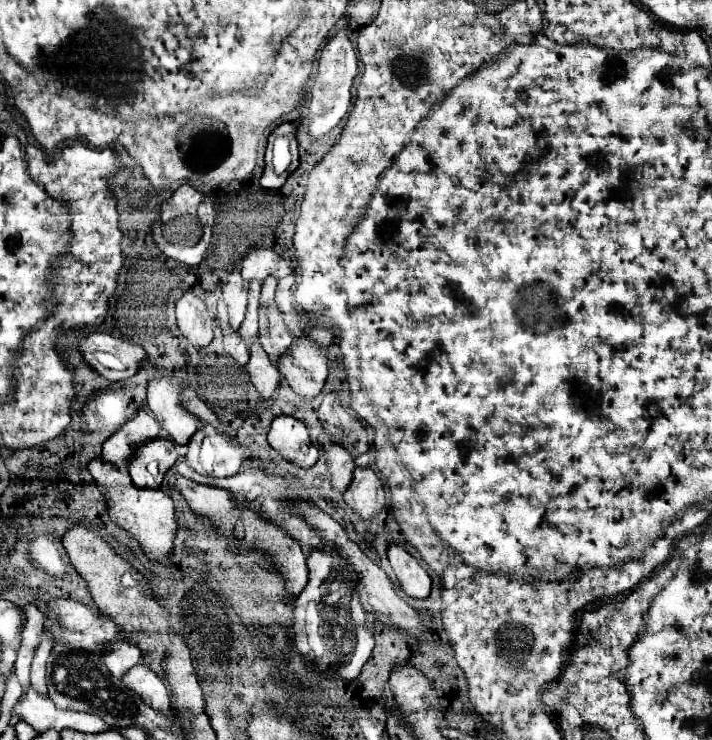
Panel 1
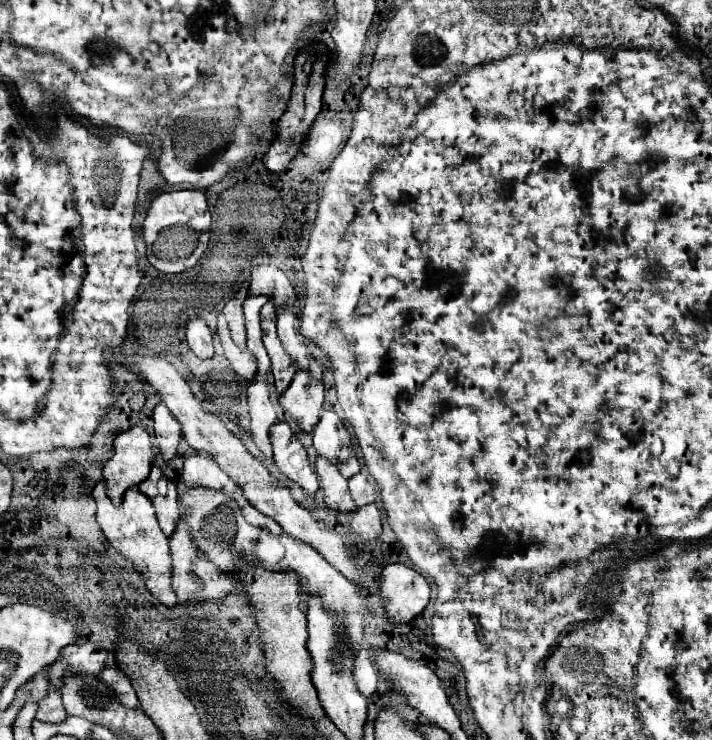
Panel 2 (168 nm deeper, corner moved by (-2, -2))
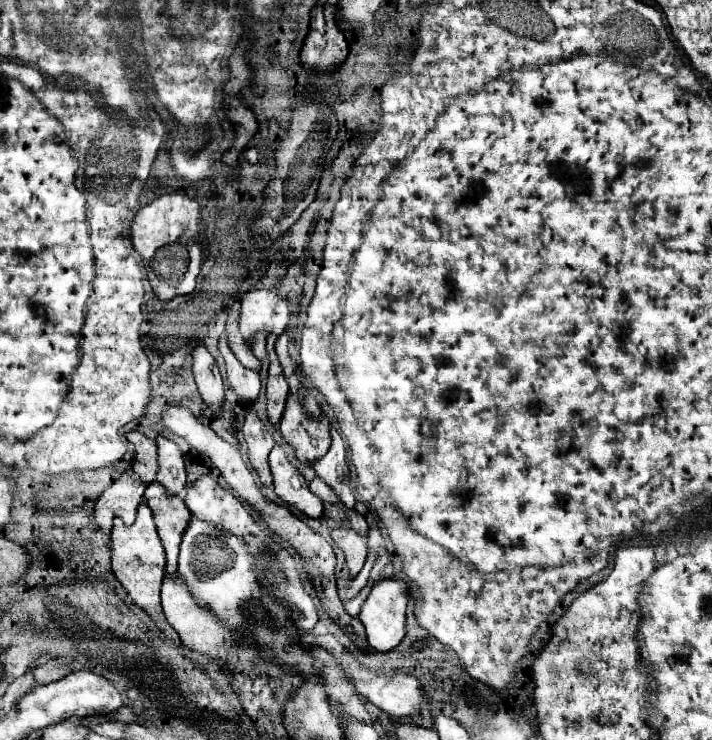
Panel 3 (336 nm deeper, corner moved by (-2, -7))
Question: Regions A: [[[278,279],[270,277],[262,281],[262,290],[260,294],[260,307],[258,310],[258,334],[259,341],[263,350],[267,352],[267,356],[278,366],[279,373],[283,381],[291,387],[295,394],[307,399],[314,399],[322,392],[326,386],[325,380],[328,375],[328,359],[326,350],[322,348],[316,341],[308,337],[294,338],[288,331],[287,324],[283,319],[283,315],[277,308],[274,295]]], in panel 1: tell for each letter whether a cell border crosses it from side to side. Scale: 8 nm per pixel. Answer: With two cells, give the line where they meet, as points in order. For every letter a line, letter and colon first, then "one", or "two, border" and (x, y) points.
A: two, border (294, 338), (290, 349), (277, 362), (278, 365)

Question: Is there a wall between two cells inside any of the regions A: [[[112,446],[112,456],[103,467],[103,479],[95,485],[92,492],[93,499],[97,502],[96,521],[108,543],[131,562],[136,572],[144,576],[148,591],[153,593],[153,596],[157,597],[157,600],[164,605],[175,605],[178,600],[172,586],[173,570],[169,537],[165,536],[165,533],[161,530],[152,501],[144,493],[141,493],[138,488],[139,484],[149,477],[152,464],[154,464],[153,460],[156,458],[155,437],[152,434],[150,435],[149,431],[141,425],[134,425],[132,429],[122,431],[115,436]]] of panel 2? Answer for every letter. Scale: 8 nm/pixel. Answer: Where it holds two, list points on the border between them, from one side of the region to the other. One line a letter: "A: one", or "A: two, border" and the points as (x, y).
A: two, border (104, 479), (107, 495), (117, 502), (130, 487), (137, 486)

